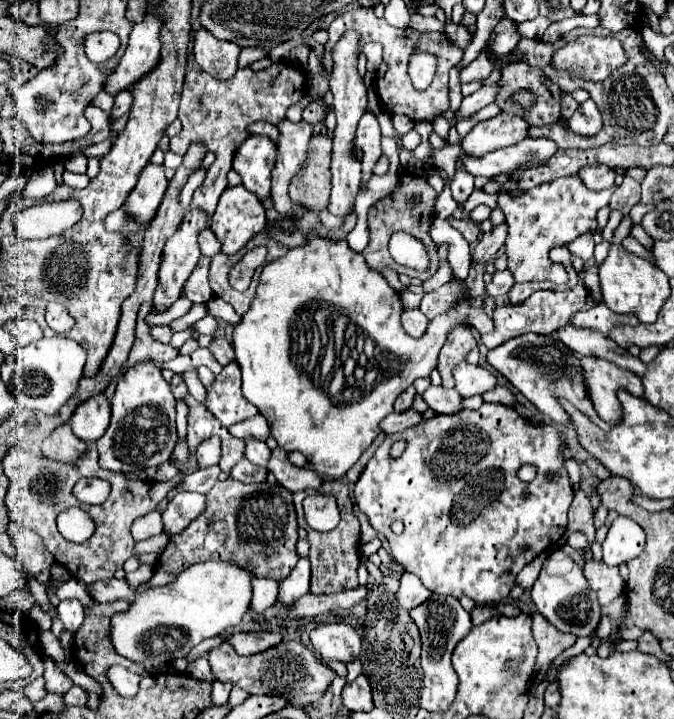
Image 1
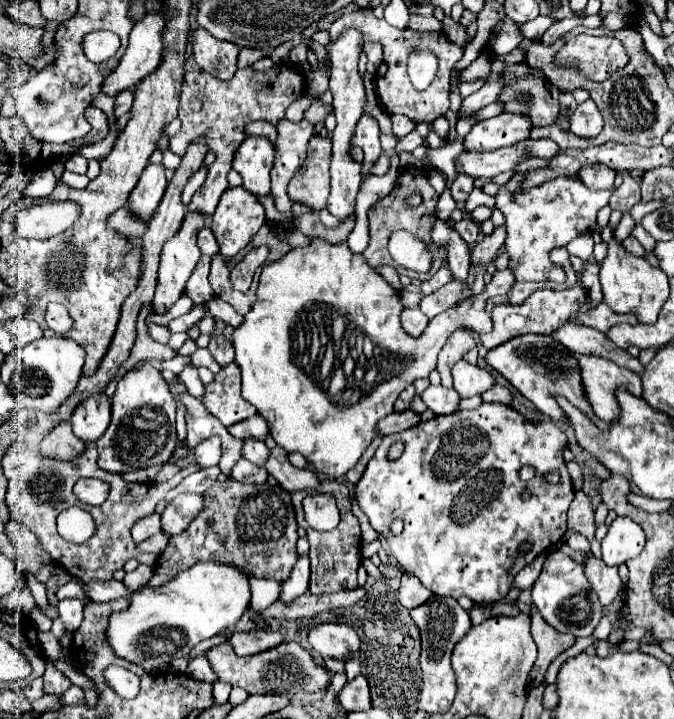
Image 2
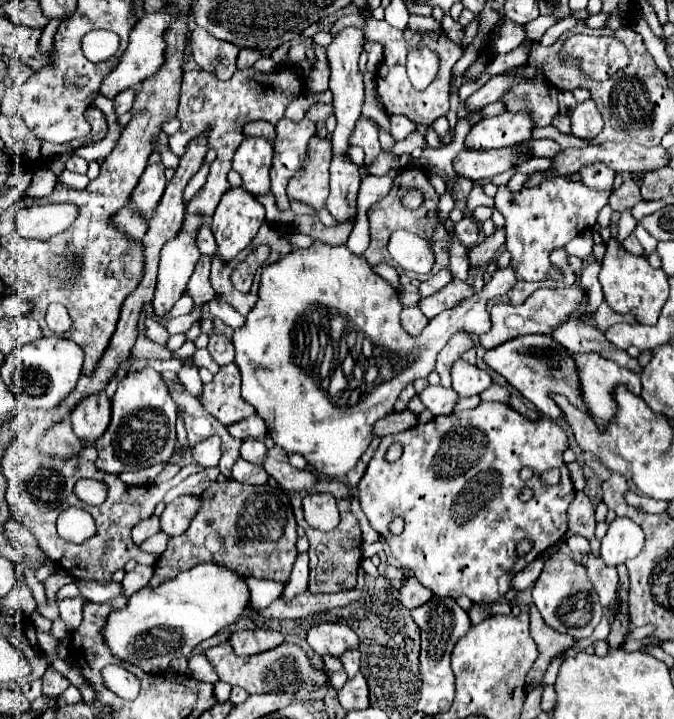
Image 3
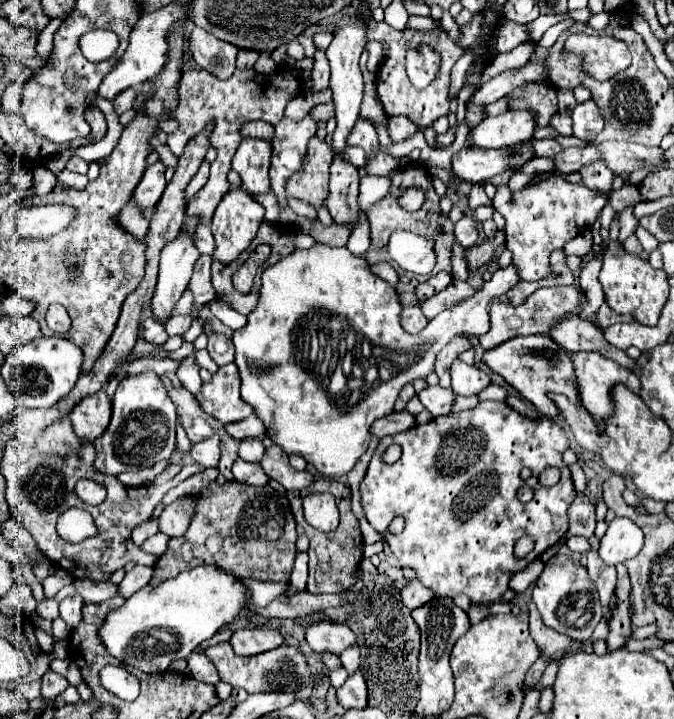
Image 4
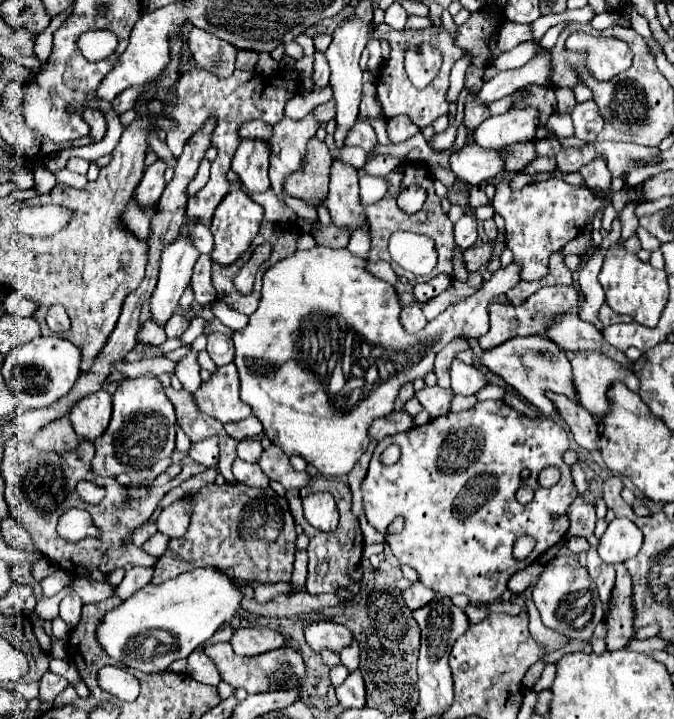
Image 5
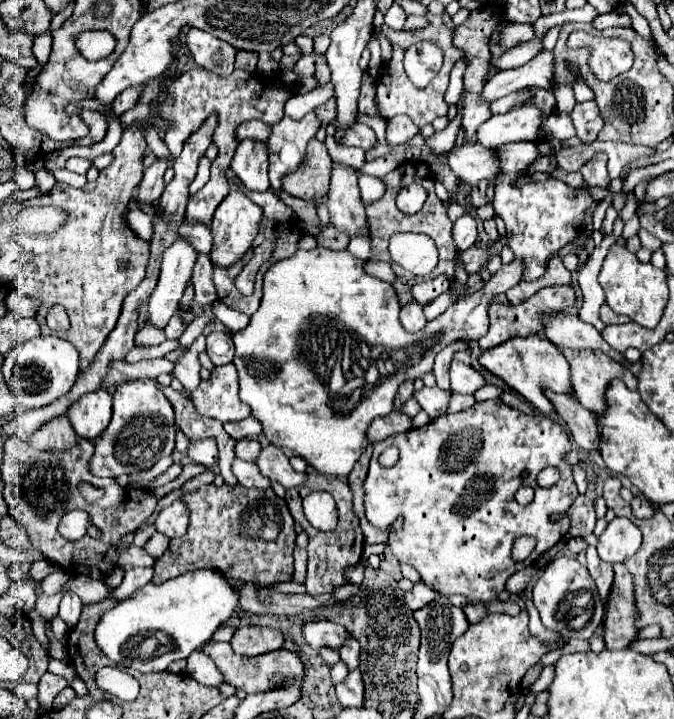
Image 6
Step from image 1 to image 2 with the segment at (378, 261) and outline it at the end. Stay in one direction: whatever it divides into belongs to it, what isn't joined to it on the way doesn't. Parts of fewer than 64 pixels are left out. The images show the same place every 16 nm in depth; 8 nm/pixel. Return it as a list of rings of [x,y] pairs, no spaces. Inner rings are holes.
[[[412,170],[400,172],[398,182],[396,182],[396,188],[394,188],[386,198],[378,200],[378,202],[372,206],[372,210],[368,212],[368,220],[370,220],[370,244],[368,244],[368,248],[364,250],[366,262],[368,262],[372,268],[378,268],[378,266],[388,264],[388,266],[394,266],[394,268],[398,270],[398,274],[408,274],[408,276],[410,276],[408,270],[404,270],[402,266],[398,266],[398,264],[388,256],[388,240],[390,240],[390,234],[396,232],[396,230],[406,230],[406,232],[412,232],[414,236],[420,236],[420,240],[426,242],[426,246],[428,246],[428,250],[430,250],[430,254],[432,254],[432,269],[430,272],[426,272],[426,274],[420,274],[420,280],[428,280],[432,274],[436,274],[436,270],[438,270],[440,264],[442,264],[442,256],[440,256],[440,252],[438,252],[438,250],[440,250],[440,244],[436,244],[436,252],[434,252],[434,242],[432,242],[432,238],[430,238],[430,230],[432,230],[432,224],[434,224],[434,220],[436,220],[436,214],[434,214],[434,212],[436,212],[436,200],[438,200],[438,194],[436,194],[436,190],[428,184],[428,180],[426,180],[424,174],[412,172]],[[412,192],[418,192],[418,194],[422,196],[422,204],[420,204],[418,208],[408,208],[408,206],[406,206],[406,198],[408,198]]]

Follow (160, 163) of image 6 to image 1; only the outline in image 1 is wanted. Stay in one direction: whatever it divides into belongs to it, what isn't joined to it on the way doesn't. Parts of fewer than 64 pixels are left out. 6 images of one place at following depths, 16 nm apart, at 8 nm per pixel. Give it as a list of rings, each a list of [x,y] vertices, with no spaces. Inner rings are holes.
[[[148,164],[142,170],[136,188],[130,192],[130,196],[124,202],[128,218],[148,228],[156,216],[156,210],[160,208],[166,188],[168,188],[168,180],[164,176],[164,168],[156,164]]]

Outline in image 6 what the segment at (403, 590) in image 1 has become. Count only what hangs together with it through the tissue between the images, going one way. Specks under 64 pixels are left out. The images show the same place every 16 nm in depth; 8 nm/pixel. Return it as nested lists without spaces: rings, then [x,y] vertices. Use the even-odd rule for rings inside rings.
[[[416,582],[410,590],[404,592],[404,600],[408,604],[410,610],[418,610],[418,608],[424,608],[426,604],[430,604],[432,600],[436,598],[436,592],[428,586],[424,586],[422,582]]]

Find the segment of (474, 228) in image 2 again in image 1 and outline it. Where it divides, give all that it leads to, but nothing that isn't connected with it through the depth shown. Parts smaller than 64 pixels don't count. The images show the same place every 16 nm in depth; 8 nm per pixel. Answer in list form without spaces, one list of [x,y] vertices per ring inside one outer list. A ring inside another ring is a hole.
[[[458,220],[458,222],[456,222],[456,228],[464,234],[464,238],[466,238],[470,244],[474,244],[474,242],[478,240],[478,234],[480,234],[478,224],[474,224],[474,222],[470,222],[470,220]]]

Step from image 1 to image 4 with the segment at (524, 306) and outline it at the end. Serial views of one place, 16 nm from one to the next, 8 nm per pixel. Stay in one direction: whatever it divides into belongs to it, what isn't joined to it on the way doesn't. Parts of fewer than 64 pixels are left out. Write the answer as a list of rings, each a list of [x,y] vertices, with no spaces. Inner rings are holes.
[[[558,286],[558,288],[540,288],[536,290],[524,304],[520,306],[512,306],[512,304],[492,304],[490,308],[490,322],[492,328],[488,334],[480,336],[480,344],[484,350],[496,348],[500,344],[504,344],[510,338],[516,336],[526,336],[526,334],[548,334],[552,324],[560,322],[564,316],[572,314],[574,310],[580,308],[584,300],[584,294],[578,286]]]

